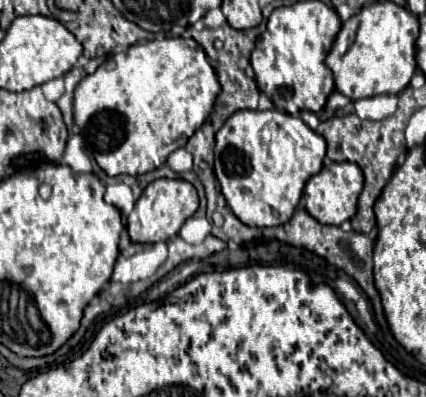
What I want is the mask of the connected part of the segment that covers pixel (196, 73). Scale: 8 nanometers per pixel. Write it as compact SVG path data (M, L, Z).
M159 37L153 40L147 40L147 42L139 42L139 44L133 44L129 46L125 52L119 52L119 54L113 54L105 64L101 64L91 76L85 76L77 88L75 88L75 124L81 128L81 136L85 140L85 146L87 150L95 156L97 164L109 174L109 176L117 176L117 174L131 174L131 176L139 176L139 174L145 174L145 172L151 172L155 168L159 168L161 164L165 164L167 156L171 152L175 152L177 148L183 148L187 144L187 140L195 134L195 130L207 120L207 116L211 114L213 110L213 102L219 94L221 86L219 86L219 80L215 76L215 70L213 66L209 64L207 60L207 54L203 52L203 48L195 42L195 40L185 40L185 38L168 38Z

